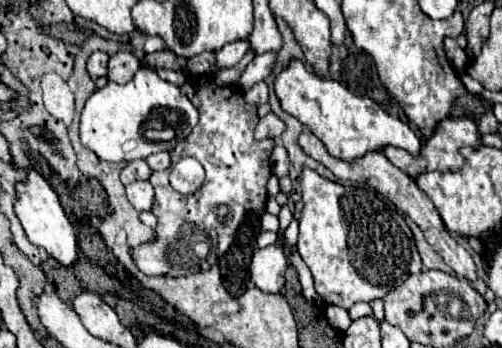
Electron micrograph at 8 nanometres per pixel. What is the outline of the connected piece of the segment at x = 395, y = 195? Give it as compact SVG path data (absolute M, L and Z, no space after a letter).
M302 133L300 139L298 139L298 143L300 143L300 147L302 147L312 159L316 159L316 161L322 163L326 169L330 169L338 179L368 183L368 185L372 185L378 193L382 193L384 197L388 197L400 211L404 211L404 213L424 231L426 241L434 247L434 251L438 251L438 253L442 255L442 259L456 271L458 277L468 279L468 281L476 281L476 265L474 265L470 253L468 253L462 245L458 245L456 239L446 231L440 213L436 211L436 207L434 207L434 203L428 199L428 195L426 195L422 189L418 189L416 181L410 179L404 171L400 171L396 165L392 165L392 163L384 157L384 153L372 151L372 153L366 153L362 159L356 159L356 161L352 161L352 163L346 163L346 161L340 161L340 159L334 159L334 157L326 151L324 143L322 143L318 137L314 137L312 133Z

